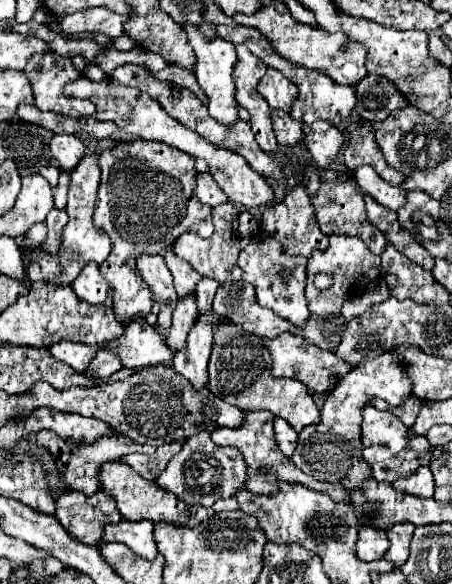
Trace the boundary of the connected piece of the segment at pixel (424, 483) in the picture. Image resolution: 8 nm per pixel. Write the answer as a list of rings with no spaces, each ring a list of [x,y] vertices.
[[[421,467],[417,471],[413,471],[409,477],[405,479],[397,479],[393,483],[393,487],[401,493],[409,493],[409,495],[417,495],[417,497],[433,497],[433,473],[429,467]]]

